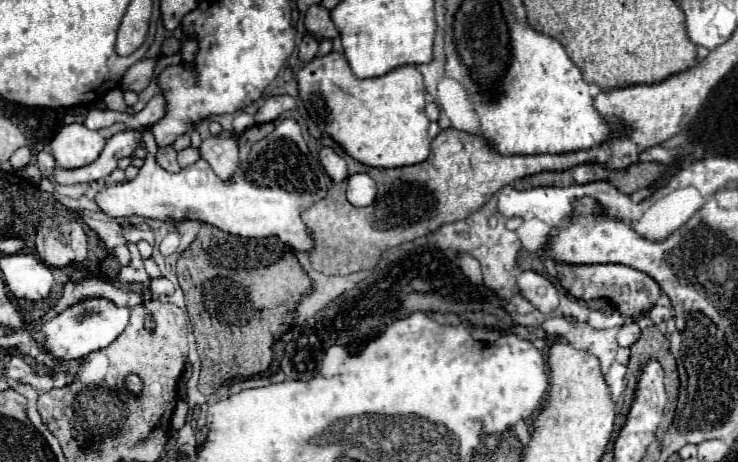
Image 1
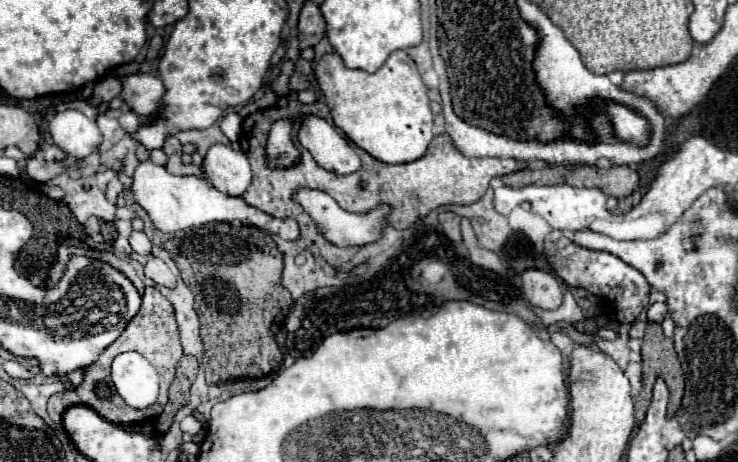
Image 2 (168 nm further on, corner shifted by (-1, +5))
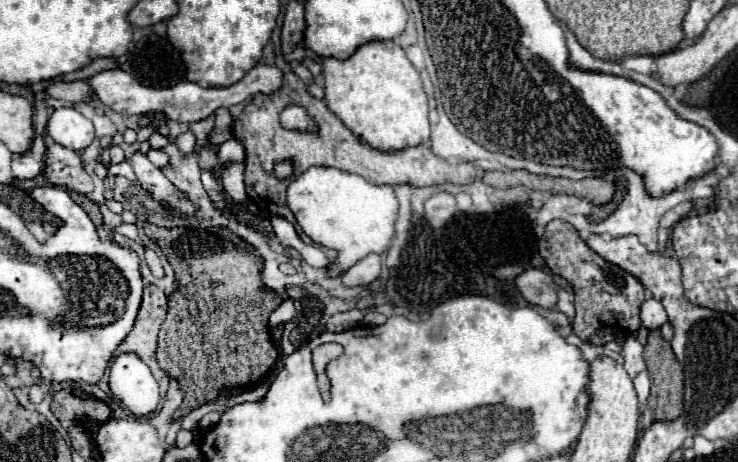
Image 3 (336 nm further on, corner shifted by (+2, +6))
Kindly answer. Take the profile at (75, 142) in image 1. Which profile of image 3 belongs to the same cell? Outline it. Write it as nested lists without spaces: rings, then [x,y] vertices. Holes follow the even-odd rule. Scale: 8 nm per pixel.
[[[73,107],[55,109],[53,115],[49,117],[47,133],[59,145],[69,147],[69,149],[75,149],[75,151],[85,149],[93,141],[93,137],[95,137],[93,123],[87,117],[83,117]]]

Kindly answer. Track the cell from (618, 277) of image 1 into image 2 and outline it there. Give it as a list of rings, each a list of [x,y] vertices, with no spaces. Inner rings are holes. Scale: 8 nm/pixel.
[[[554,230],[546,238],[546,248],[544,256],[550,262],[552,270],[568,284],[568,286],[580,286],[596,296],[610,298],[616,306],[616,316],[618,322],[632,324],[642,310],[648,306],[648,296],[650,296],[650,284],[646,282],[644,274],[638,272],[636,268],[628,266],[622,262],[618,256],[608,254],[608,252],[596,252],[596,250],[586,250],[576,246],[572,240],[568,240],[560,230]]]

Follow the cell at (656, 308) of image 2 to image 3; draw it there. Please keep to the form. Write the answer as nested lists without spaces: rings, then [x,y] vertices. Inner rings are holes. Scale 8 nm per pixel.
[[[649,299],[641,307],[641,321],[643,321],[643,327],[647,327],[649,331],[661,329],[663,323],[667,323],[667,313],[657,299]]]

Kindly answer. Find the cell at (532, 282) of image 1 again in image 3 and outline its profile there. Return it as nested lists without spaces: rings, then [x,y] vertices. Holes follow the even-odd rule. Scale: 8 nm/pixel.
[[[527,269],[515,279],[517,289],[531,305],[541,307],[555,307],[557,295],[555,295],[555,283],[549,273],[543,269]]]

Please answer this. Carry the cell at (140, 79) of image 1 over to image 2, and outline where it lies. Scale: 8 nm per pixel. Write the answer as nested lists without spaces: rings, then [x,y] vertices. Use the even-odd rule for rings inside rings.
[[[106,76],[104,80],[100,80],[100,82],[96,84],[96,88],[94,88],[92,96],[88,98],[88,102],[90,102],[92,106],[96,106],[96,104],[102,102],[102,100],[110,102],[110,100],[116,98],[120,92],[122,92],[122,80],[120,80],[118,76]]]

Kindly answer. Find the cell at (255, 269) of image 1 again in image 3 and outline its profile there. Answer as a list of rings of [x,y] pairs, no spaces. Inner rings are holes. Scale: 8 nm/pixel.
[[[145,223],[145,233],[161,247],[167,261],[175,271],[175,293],[169,295],[167,319],[159,331],[157,361],[159,367],[171,377],[177,379],[185,391],[179,415],[187,415],[193,409],[201,407],[207,401],[219,397],[223,389],[253,387],[257,385],[267,371],[273,369],[279,353],[271,340],[267,327],[269,315],[281,305],[281,297],[275,291],[263,291],[263,281],[259,277],[261,259],[251,257],[247,243],[239,239],[225,227],[211,229],[189,229],[189,227],[155,227]]]

